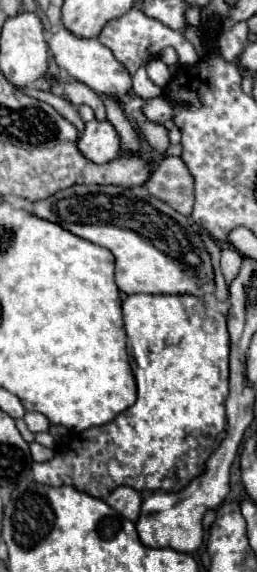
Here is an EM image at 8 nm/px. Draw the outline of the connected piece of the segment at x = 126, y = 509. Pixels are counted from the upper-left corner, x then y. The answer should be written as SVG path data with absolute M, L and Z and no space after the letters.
M117 487L117 489L113 489L113 493L105 499L105 503L107 503L111 509L115 509L117 513L121 513L125 519L129 519L129 521L135 523L137 517L139 517L143 499L141 499L141 495L139 495L135 489L131 489L131 487Z

